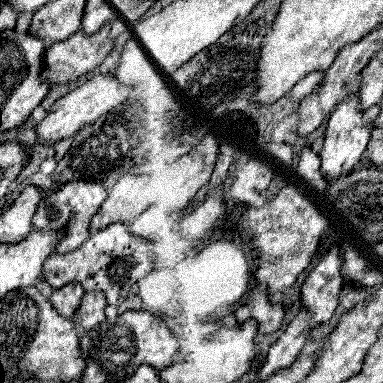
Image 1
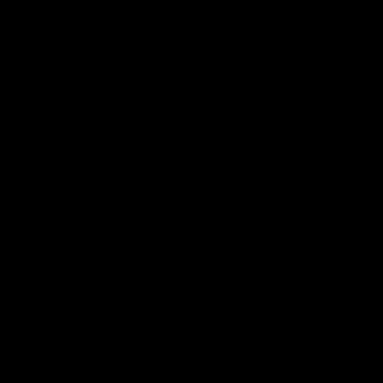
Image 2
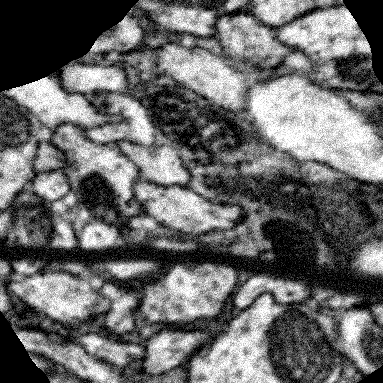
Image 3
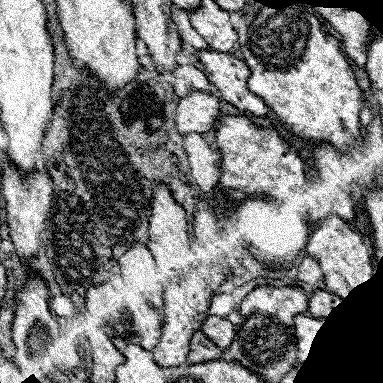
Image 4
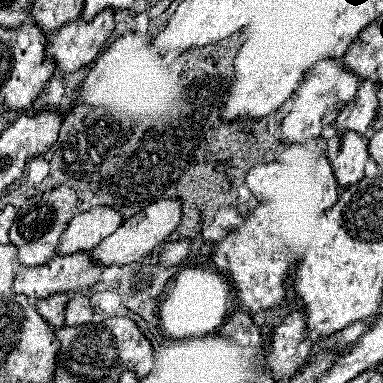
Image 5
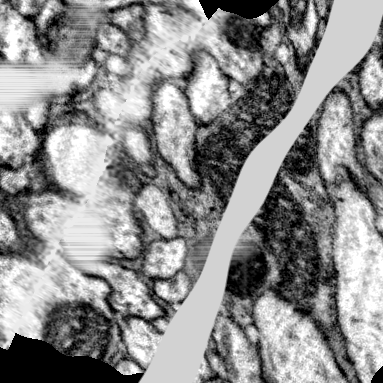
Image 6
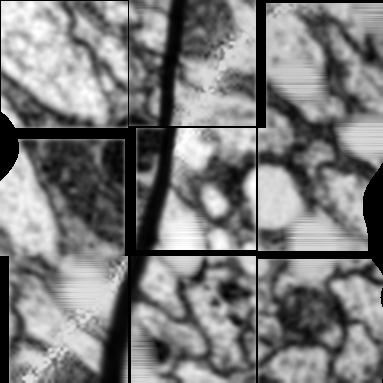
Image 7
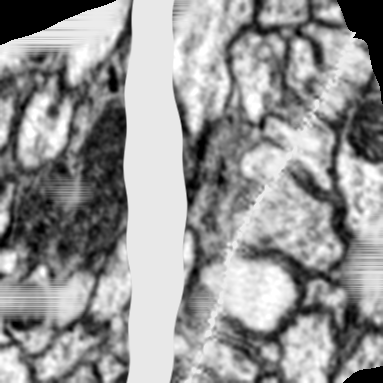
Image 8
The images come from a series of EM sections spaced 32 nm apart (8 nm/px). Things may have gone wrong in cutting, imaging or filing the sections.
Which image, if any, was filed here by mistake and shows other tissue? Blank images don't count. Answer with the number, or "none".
none

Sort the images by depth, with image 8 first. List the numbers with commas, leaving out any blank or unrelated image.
8, 5, 4, 6, 7, 1, 3

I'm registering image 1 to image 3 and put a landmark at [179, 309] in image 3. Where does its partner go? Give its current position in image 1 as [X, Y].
[299, 253]

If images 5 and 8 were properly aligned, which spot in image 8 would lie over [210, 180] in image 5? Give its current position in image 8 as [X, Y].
[209, 188]

